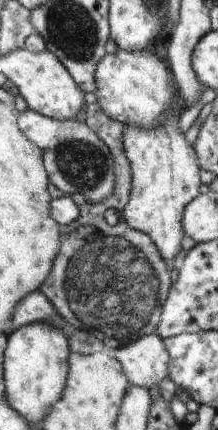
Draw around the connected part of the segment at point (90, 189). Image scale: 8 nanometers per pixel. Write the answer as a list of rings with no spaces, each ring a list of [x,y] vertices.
[[[27,109],[22,113],[22,117],[19,118],[18,126],[25,136],[42,150],[46,170],[50,174],[50,182],[61,190],[64,195],[73,196],[79,202],[83,202],[84,198],[87,203],[99,203],[105,201],[114,192],[114,161],[109,148],[87,124],[83,124],[77,119],[53,119]]]

